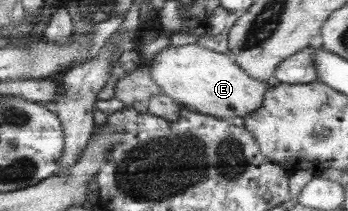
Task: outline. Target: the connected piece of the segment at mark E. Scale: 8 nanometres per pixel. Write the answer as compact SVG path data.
M185 45L182 47L168 46L161 53L154 55L153 59L144 62L151 69L151 78L164 90L164 94L171 96L175 101L193 107L201 113L214 115L224 120L241 121L247 114L258 110L264 102L269 85L261 80L249 76L229 54L211 51L201 45Z

